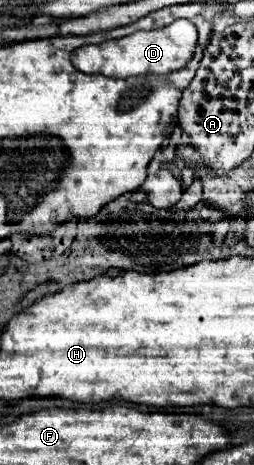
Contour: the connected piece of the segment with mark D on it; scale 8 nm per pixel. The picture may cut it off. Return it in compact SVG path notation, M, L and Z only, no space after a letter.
M179 18L159 30L149 30L149 32L141 30L117 40L105 40L101 44L87 44L87 46L75 48L69 58L71 58L71 64L79 72L103 74L109 78L129 78L129 76L141 76L141 74L169 74L189 64L197 46L197 36L199 36L197 26L187 18Z

